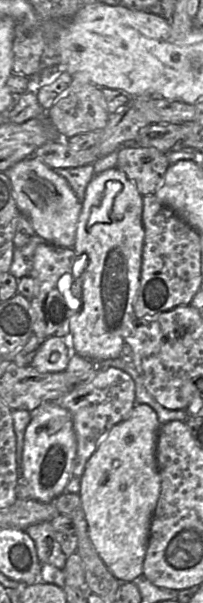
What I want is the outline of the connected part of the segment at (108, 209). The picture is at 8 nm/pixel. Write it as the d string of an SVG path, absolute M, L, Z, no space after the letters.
M117 167L94 175L85 191L73 250L78 255L75 265L81 266L85 260L86 268L82 274L81 308L71 319L70 333L75 353L93 362L118 358L136 319L134 304L144 244L142 197Z

